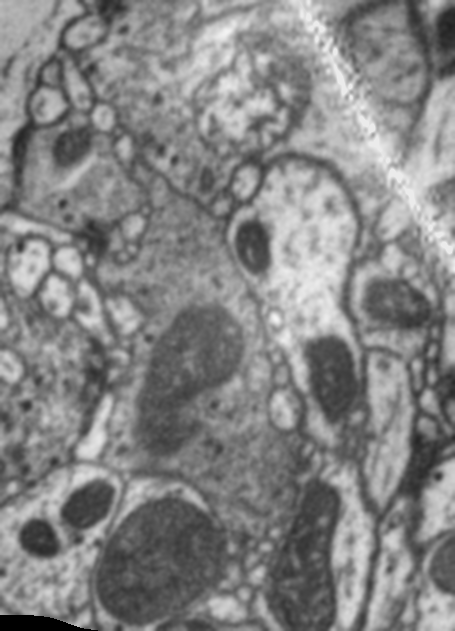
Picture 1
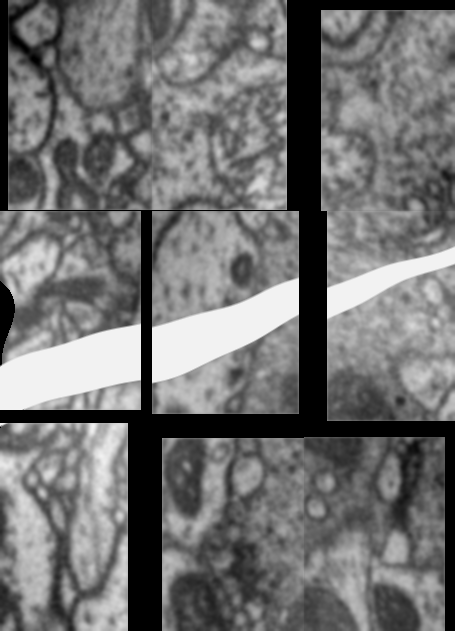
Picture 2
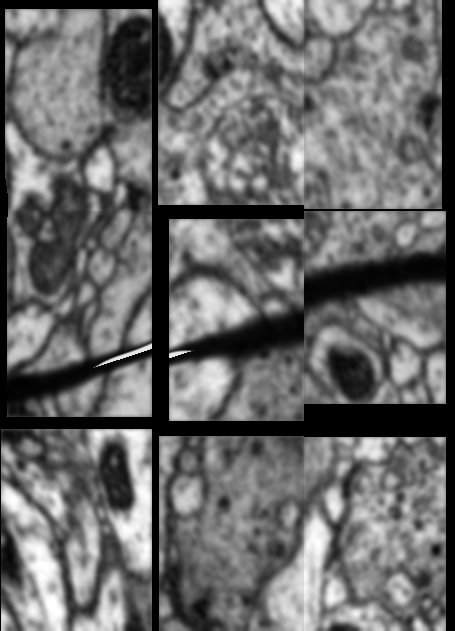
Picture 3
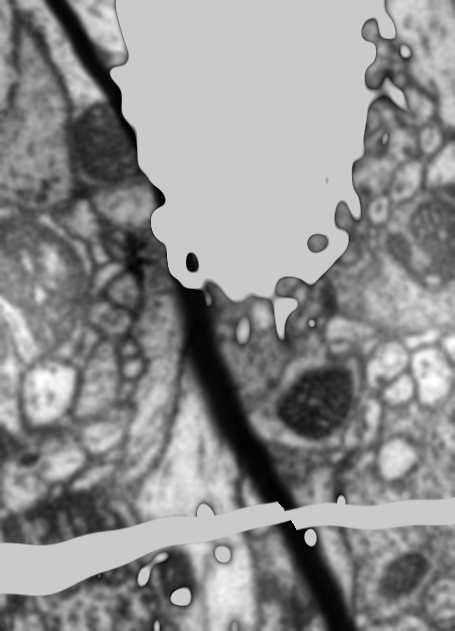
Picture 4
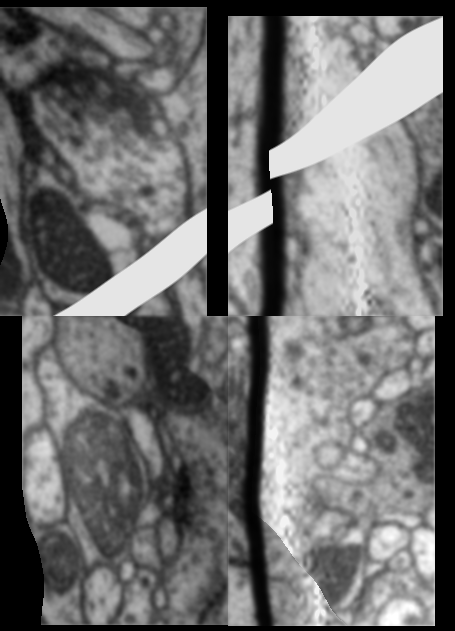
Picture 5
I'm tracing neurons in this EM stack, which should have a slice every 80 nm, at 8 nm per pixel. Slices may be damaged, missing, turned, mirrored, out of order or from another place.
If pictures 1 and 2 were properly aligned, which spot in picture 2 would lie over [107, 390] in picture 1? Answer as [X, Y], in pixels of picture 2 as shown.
[408, 484]

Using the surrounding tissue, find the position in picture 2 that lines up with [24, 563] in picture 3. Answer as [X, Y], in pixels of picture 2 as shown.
[21, 572]

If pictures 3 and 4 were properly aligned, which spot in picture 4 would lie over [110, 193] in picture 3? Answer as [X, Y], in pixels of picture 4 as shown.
[104, 244]

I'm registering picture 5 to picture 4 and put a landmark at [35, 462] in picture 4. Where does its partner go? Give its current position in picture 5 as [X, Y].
[51, 35]

